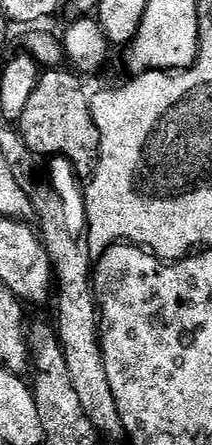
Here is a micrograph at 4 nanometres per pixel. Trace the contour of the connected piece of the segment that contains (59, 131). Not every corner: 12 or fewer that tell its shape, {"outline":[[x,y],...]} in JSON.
{"outline":[[41,73],[18,129],[36,154],[91,176],[100,137],[90,94]]}

